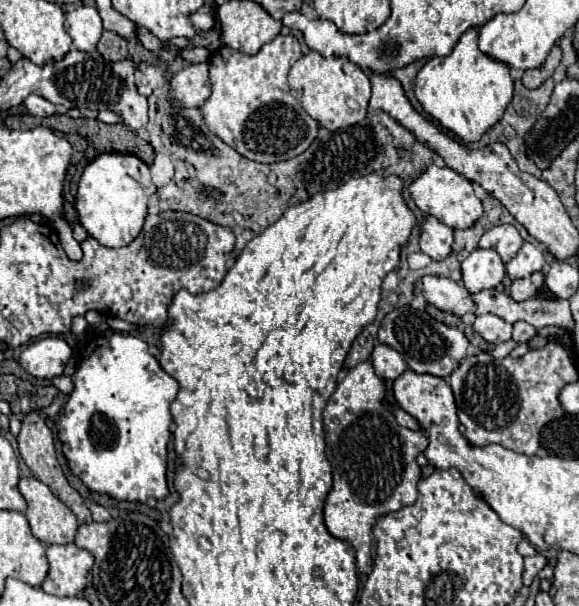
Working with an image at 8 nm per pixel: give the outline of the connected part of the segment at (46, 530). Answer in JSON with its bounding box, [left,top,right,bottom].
[19,478,77,544]

